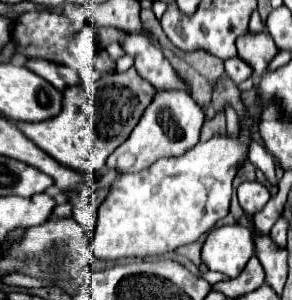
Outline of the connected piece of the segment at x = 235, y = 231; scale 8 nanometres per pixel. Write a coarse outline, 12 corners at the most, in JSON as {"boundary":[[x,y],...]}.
{"boundary":[[214,228],[202,262],[228,278],[254,256],[252,230]]}

